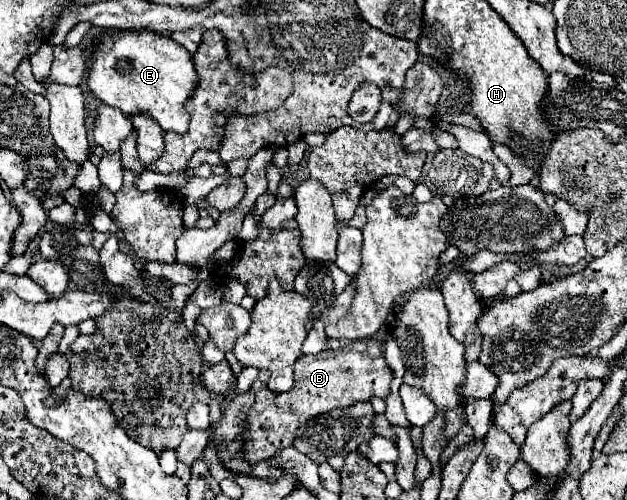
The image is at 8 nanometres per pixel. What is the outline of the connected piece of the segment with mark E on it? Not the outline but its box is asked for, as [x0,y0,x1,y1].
[88,31,198,135]

